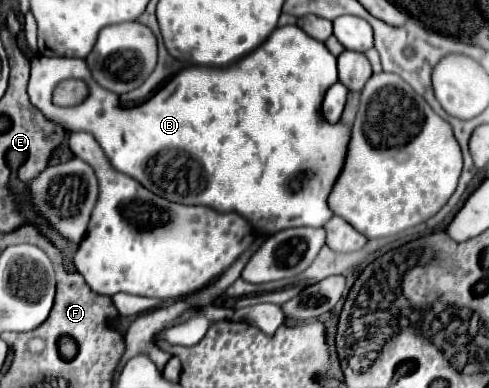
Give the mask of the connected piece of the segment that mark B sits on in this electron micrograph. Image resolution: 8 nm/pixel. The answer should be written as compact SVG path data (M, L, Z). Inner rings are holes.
M282 26L282 28L276 28L272 34L270 34L270 38L260 46L260 48L256 48L254 52L250 52L248 56L244 56L242 60L238 60L238 62L234 62L234 64L230 64L230 66L226 66L226 68L206 68L206 66L190 66L190 68L184 68L184 70L180 70L168 84L164 84L152 98L148 98L146 102L142 102L142 104L138 104L138 106L132 106L132 108L122 108L120 106L120 100L118 100L118 94L112 94L110 90L104 90L100 84L96 84L96 80L92 78L92 74L90 74L90 70L88 70L88 64L86 64L86 60L76 60L76 58L46 58L46 56L34 56L32 60L30 60L30 66L32 66L32 72L30 72L30 82L28 82L28 96L30 96L30 102L50 120L50 122L60 122L60 126L67 132L78 132L78 131L86 131L90 132L90 134L94 134L94 138L96 138L96 142L102 146L102 150L106 152L106 156L108 156L108 160L112 162L112 166L118 170L118 172L122 172L122 174L128 174L128 176L132 176L134 180L138 180L144 188L148 188L150 192L154 192L154 194L158 194L158 196L162 196L162 198L166 198L166 200L170 200L170 202L178 202L178 204L200 204L200 206L208 206L208 208L212 208L212 210L216 210L216 212L236 212L236 214L240 214L240 216L244 216L252 226L254 226L254 232L256 234L268 234L268 237L264 240L268 240L270 238L270 234L276 234L276 232L280 232L280 230L288 230L288 228L298 228L296 226L305 227L305 228L319 228L324 226L324 222L328 220L328 218L332 218L332 210L328 208L328 204L326 204L326 198L328 198L328 194L330 194L330 190L332 190L332 186L334 186L334 182L336 182L336 178L338 178L338 174L340 174L340 170L342 170L342 166L344 166L344 158L346 158L346 148L348 148L348 140L350 140L350 130L346 128L341 122L336 124L330 124L324 120L321 115L321 104L324 100L324 96L326 91L328 90L328 86L332 86L332 84L336 84L338 82L338 71L337 71L337 58L332 56L330 52L328 52L328 48L322 44L322 42L316 42L314 38L308 38L308 34L304 34L304 30L300 30L298 26ZM66 78L80 78L80 80L84 80L86 84L88 84L88 88L90 88L90 94L88 94L88 98L82 102L82 104L78 104L78 106L72 106L72 108L60 108L60 106L54 106L52 104L52 90L54 90L54 86L58 84L58 82L62 82L62 80L66 80Z

